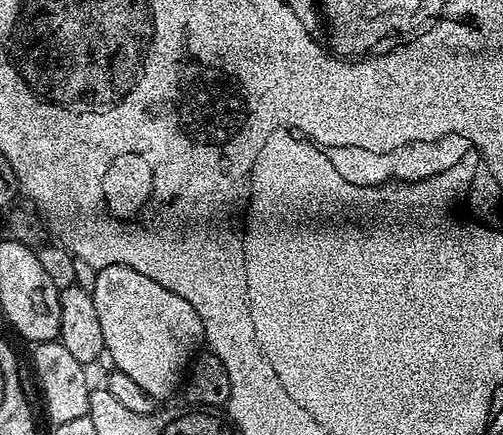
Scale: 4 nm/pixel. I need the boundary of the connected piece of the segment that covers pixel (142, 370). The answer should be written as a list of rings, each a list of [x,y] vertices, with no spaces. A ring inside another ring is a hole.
[[[125,265],[97,269],[91,294],[102,326],[104,348],[113,355],[115,368],[157,399],[170,396],[175,389],[177,392],[193,357],[205,344],[198,311],[182,295],[166,291],[162,283],[154,283],[154,279]]]

